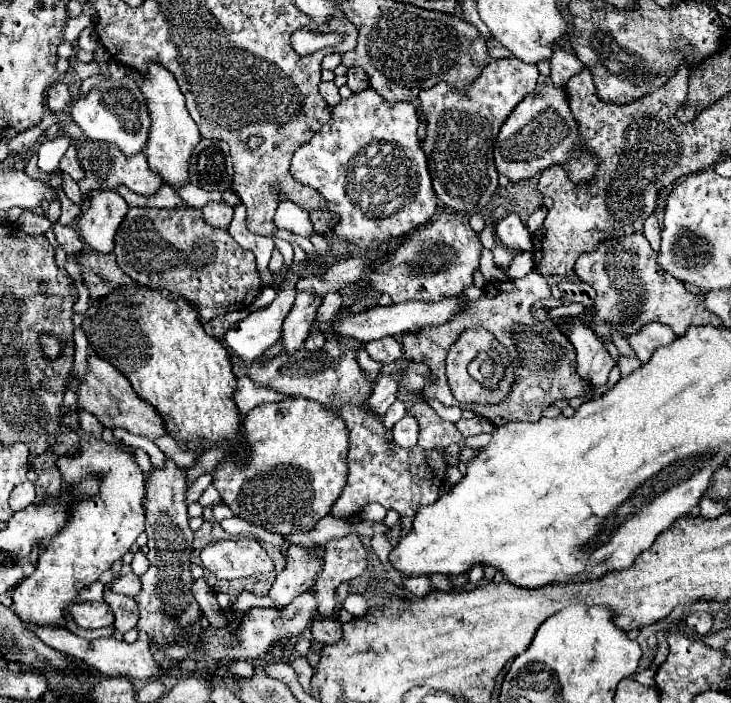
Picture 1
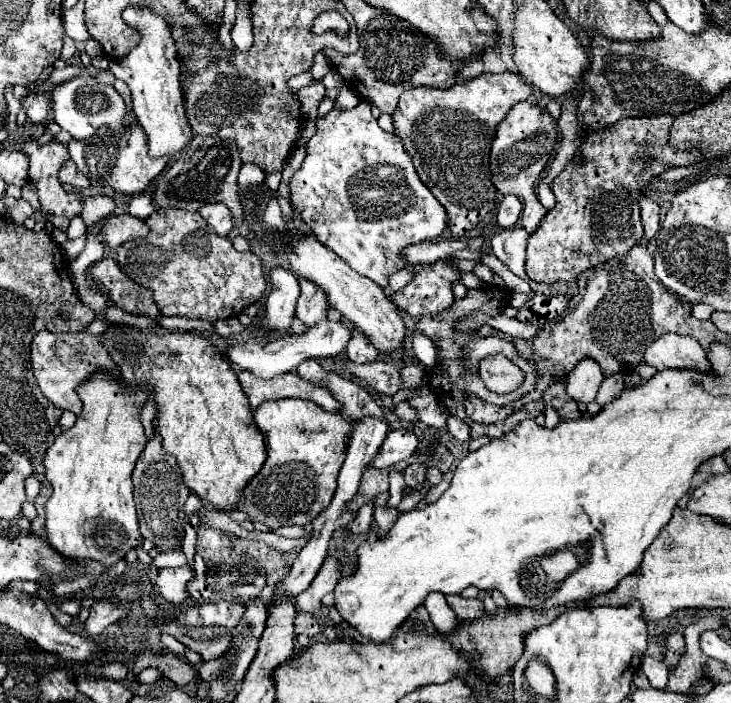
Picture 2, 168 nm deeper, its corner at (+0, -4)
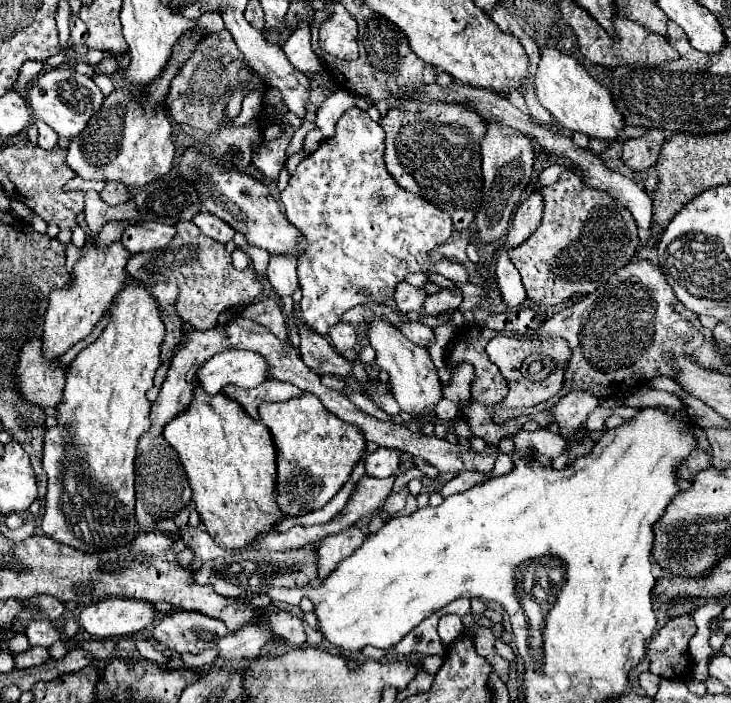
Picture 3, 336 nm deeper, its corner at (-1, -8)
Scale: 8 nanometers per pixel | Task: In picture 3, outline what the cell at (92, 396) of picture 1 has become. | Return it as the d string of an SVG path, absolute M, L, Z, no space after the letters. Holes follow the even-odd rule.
M31 339L27 345L23 345L23 353L19 357L19 387L23 397L27 401L39 405L39 407L57 407L63 401L63 387L67 379L67 365L61 365L61 359L47 359L41 349L41 339Z

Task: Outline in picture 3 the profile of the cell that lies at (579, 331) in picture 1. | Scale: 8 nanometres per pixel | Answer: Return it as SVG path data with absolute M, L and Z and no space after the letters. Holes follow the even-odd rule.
M571 391L563 395L553 409L553 419L561 425L561 437L569 437L585 425L587 415L597 407L599 399L591 391Z

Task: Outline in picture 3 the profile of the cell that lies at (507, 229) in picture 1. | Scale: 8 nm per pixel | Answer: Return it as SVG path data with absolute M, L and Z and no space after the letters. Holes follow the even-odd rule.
M499 247L495 251L497 263L495 263L495 273L497 273L497 285L501 289L501 297L509 307L517 307L525 301L525 289L519 277L519 271L515 269L511 257L509 257L509 247Z

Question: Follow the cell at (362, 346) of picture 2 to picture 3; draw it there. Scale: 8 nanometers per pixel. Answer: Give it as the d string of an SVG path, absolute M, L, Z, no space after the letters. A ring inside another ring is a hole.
M337 323L329 329L329 337L337 351L349 351L357 347L357 333L349 323Z

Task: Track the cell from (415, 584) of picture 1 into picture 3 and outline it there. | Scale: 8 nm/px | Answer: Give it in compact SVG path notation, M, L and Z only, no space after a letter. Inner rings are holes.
M443 615L439 619L437 631L439 631L439 637L441 637L443 643L451 643L451 641L455 641L455 637L461 635L463 621L461 621L459 615Z

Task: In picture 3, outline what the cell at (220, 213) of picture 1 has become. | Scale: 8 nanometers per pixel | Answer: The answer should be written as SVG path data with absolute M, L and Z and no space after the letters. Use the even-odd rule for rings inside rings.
M197 213L193 217L193 223L211 239L219 241L219 243L229 243L235 235L235 229L231 229L231 225L227 225L223 219L211 215L211 213Z

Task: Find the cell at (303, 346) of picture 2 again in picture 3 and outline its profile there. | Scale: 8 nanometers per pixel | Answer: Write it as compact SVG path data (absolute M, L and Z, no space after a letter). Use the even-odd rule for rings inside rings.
M223 351L207 361L197 379L207 393L219 393L227 383L243 389L253 389L269 379L269 363L255 351Z

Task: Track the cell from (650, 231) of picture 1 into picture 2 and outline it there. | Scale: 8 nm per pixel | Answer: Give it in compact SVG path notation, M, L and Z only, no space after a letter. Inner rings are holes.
M640 197L638 205L642 215L642 225L644 225L644 237L652 239L654 233L658 231L658 205L648 197Z

